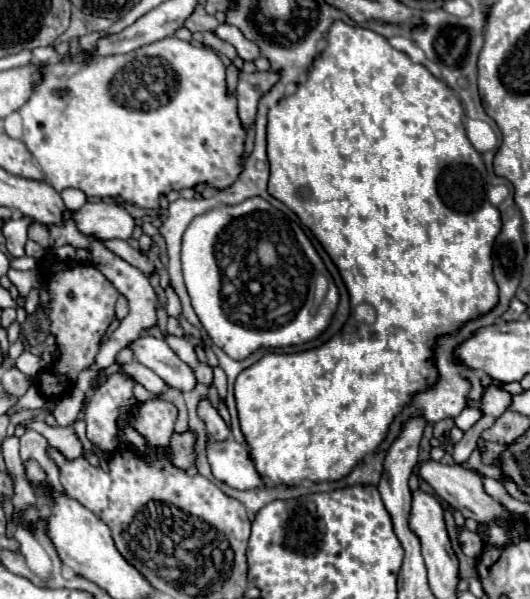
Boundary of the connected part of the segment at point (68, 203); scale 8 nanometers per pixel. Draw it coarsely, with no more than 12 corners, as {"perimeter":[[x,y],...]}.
{"perimeter":[[66,189],[60,196],[67,209],[79,210],[87,202],[81,190]]}

